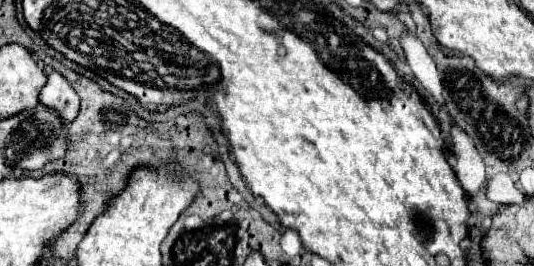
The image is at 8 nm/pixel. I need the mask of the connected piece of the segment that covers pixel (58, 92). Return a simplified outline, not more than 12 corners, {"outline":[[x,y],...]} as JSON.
{"outline":[[51,71],[39,103],[53,109],[63,125],[79,113],[69,81]]}

